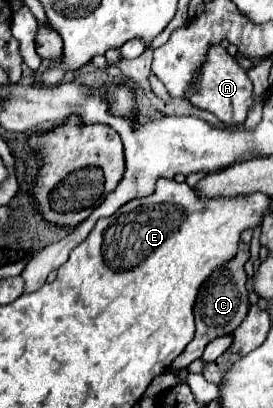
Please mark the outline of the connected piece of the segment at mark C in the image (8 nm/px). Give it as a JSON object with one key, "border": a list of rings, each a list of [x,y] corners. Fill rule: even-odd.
{"border":[[[239,242],[239,250],[237,254],[221,268],[213,270],[213,274],[203,282],[203,286],[199,288],[195,306],[193,306],[193,314],[195,314],[195,338],[191,340],[191,344],[173,360],[171,370],[169,372],[179,372],[183,368],[187,368],[193,360],[199,360],[205,346],[225,334],[235,332],[235,328],[245,320],[251,302],[249,302],[249,292],[247,292],[247,274],[245,274],[245,262],[249,260],[249,244]]]}

